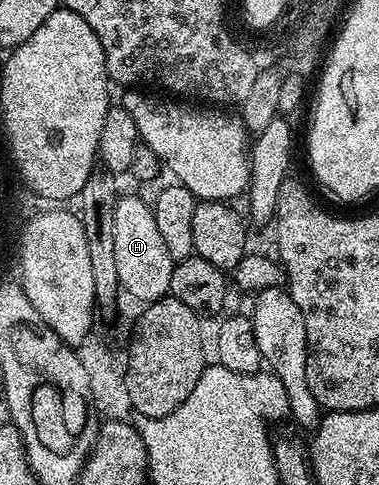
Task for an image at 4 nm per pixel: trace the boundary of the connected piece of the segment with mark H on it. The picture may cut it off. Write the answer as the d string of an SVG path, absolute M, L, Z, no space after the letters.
M128 194L117 197L114 208L114 260L118 264L118 280L125 295L137 298L140 304L157 302L170 288L173 261L166 244L154 224L152 207L146 201Z

